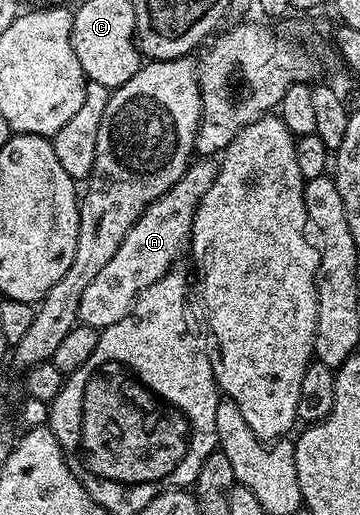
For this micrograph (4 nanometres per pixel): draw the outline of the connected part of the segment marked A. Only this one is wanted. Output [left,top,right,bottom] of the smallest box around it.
[78,158,218,330]

